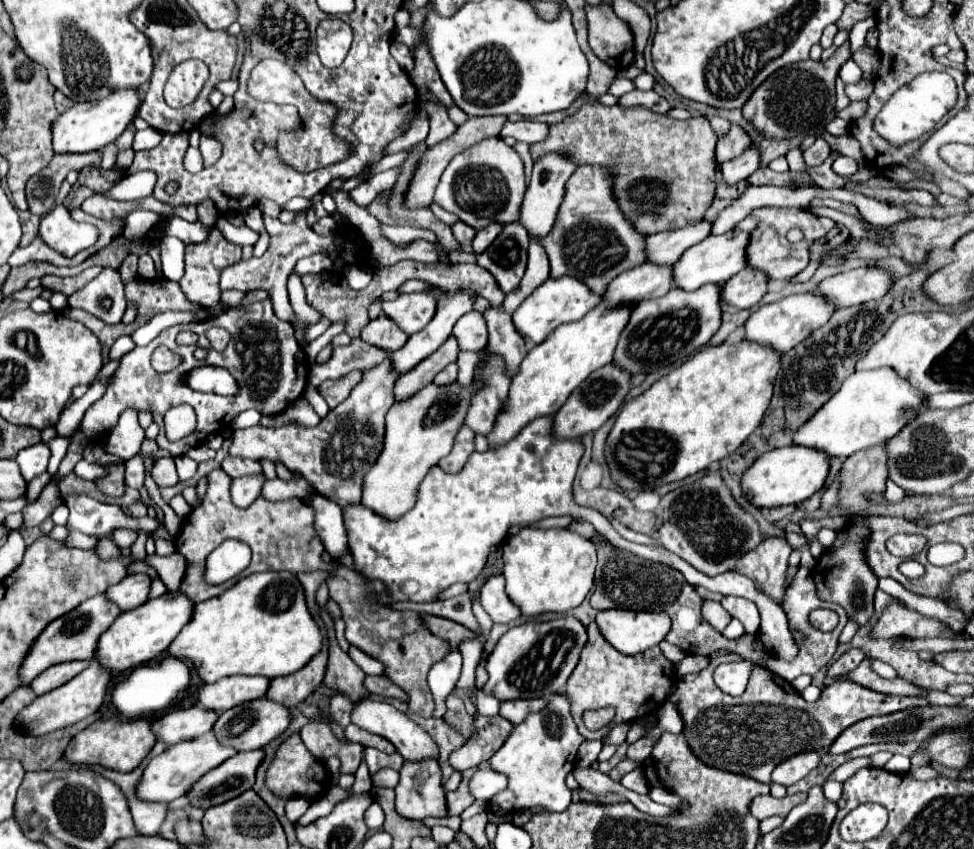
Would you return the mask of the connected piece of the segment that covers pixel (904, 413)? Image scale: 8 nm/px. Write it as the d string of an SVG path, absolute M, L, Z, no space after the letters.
M893 369L859 371L843 381L841 389L793 433L793 443L827 453L829 457L849 457L855 451L891 439L923 411L923 393L911 389Z

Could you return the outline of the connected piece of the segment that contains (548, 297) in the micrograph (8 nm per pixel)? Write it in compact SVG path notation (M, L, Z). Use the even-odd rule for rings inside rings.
M561 277L561 279L547 279L543 285L539 285L513 313L513 325L515 329L533 345L539 345L545 341L549 333L553 333L563 323L573 323L583 319L597 303L601 301L599 295L591 293L579 279Z

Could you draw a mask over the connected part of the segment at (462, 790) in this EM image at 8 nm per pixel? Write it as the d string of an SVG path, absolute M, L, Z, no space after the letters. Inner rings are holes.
M467 769L463 771L463 781L461 785L455 789L455 791L449 791L447 793L447 813L449 815L461 815L475 799L469 795L469 789L467 789L467 781L471 779L471 775L475 773L475 769Z

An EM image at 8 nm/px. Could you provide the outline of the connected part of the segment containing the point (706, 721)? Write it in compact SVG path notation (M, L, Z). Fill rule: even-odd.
M727 653L712 655L710 660L707 669L685 675L673 683L671 691L667 693L667 701L677 707L683 719L683 737L699 761L715 769L747 775L761 783L771 783L771 771L779 763L799 753L827 751L847 727L861 719L889 715L927 703L921 697L895 697L877 693L851 681L833 683L823 689L817 703L807 703L791 683L763 667L753 669L749 685L741 697L731 697L715 685L713 671L721 663L740 661L741 658L735 653Z

